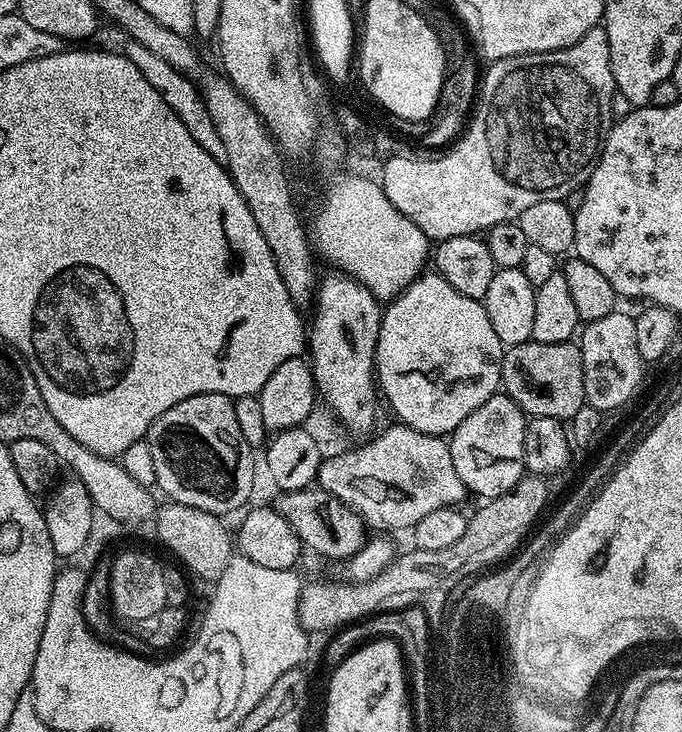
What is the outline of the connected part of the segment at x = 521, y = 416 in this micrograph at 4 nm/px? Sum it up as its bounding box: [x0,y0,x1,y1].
[448,394,529,500]

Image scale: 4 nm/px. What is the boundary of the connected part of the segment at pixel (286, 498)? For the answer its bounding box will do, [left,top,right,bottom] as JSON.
[274,486,366,561]

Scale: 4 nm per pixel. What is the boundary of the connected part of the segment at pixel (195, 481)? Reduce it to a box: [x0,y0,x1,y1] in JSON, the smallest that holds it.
[146,392,256,514]

